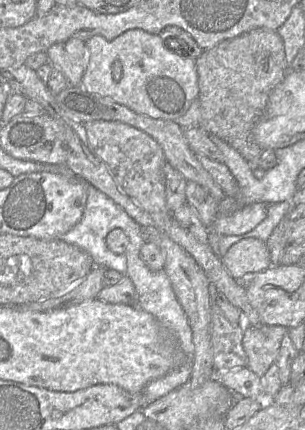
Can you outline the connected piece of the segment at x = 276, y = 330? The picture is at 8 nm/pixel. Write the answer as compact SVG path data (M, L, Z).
M245 325L242 344L248 357L247 367L257 376L263 377L269 367L276 363L282 339L288 333L288 330L280 325L261 325L256 327Z

